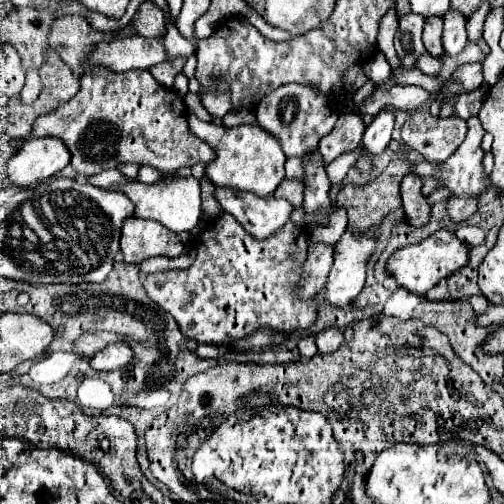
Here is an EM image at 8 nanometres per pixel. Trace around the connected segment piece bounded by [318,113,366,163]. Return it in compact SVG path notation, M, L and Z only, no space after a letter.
M342 113L332 133L328 133L328 137L324 137L324 141L320 141L318 145L324 163L330 163L334 157L342 153L356 151L362 141L364 129L366 125L362 123L362 117L358 113Z

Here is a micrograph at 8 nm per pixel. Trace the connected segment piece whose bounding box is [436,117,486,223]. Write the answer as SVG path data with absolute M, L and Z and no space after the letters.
M470 117L468 121L468 133L464 137L464 141L460 143L460 147L456 149L456 153L452 153L452 157L448 157L448 161L444 163L444 169L436 175L436 179L440 179L444 183L444 187L452 189L452 197L448 199L448 215L452 217L452 221L462 221L468 219L472 213L476 213L476 205L478 205L478 195L486 189L486 175L482 169L482 157L484 151L480 147L484 129L478 121L478 117Z

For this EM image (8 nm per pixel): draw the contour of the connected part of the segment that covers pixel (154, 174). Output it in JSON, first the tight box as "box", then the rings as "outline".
{"box":[138,165,162,183],"outline":[[[148,165],[140,167],[140,171],[138,171],[138,179],[144,181],[144,183],[156,183],[160,177],[162,177],[162,175],[160,175],[156,169],[148,167]]]}

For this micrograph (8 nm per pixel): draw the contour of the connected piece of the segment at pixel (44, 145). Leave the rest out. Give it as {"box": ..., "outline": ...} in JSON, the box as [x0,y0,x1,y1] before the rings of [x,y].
{"box":[6,137,68,187],"outline":[[[28,137],[12,159],[8,159],[6,173],[10,183],[28,187],[56,175],[68,163],[68,147],[58,137]]]}

